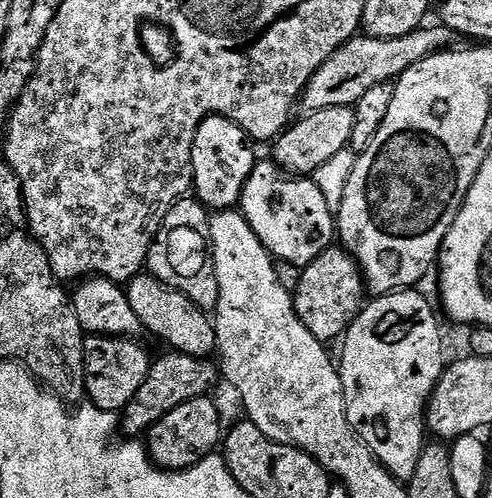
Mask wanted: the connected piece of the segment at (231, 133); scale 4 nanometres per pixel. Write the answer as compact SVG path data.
M208 117L200 124L198 131L194 135L192 144L192 189L194 196L205 209L209 211L219 211L222 209L236 209L240 204L240 195L244 190L244 184L252 174L252 168L258 164L258 156L254 150L253 142L234 123L225 117Z

